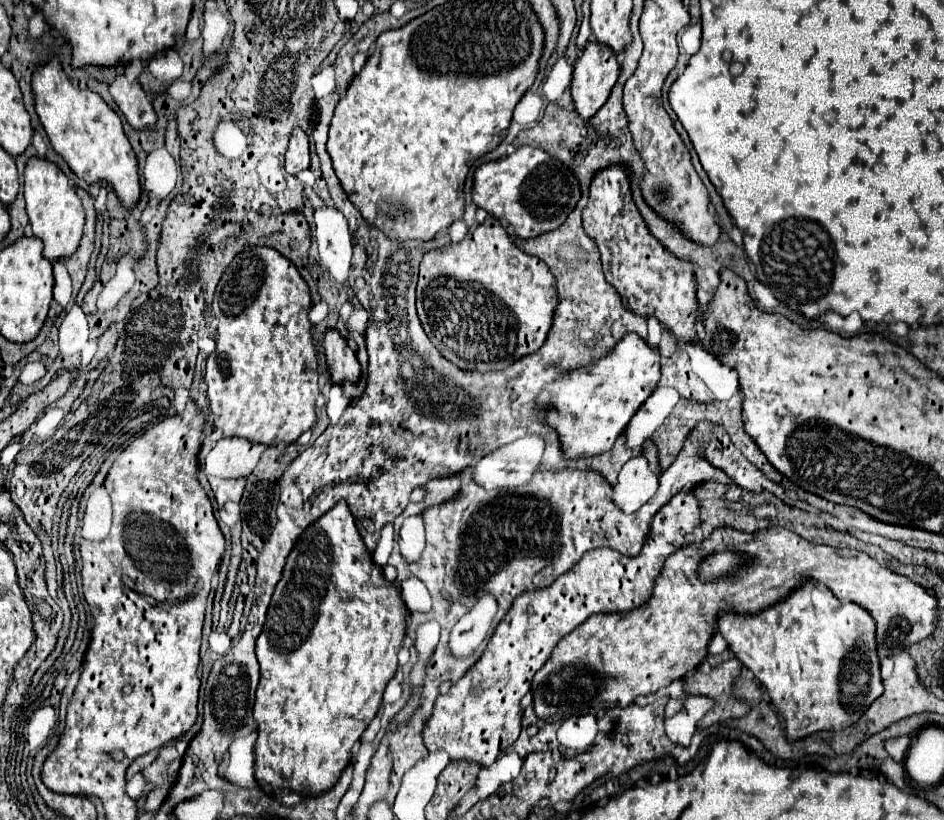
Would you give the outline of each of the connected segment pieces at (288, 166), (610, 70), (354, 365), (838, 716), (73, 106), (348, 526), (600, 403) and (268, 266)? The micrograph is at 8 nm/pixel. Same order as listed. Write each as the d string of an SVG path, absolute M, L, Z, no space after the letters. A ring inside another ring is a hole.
M295 128L291 132L289 148L285 154L285 170L297 176L301 170L307 170L307 168L309 168L309 140L301 128Z
M589 42L575 62L571 96L581 118L591 118L611 94L621 66L615 52L599 42Z
M329 328L321 344L325 350L327 368L333 382L339 382L339 384L343 384L345 380L355 382L361 376L361 366L355 350L347 344L347 338L343 338L337 330Z
M803 580L789 596L761 612L743 614L723 610L717 618L717 628L729 644L729 650L755 674L765 686L777 712L785 718L787 740L799 740L821 730L841 730L855 724L875 698L883 694L881 664L877 656L875 620L855 602L843 602L817 580Z
M53 56L45 64L37 64L31 82L35 94L37 116L49 134L49 140L57 154L61 154L71 170L87 182L107 182L119 194L123 206L133 206L139 200L139 176L137 158L123 132L121 118L107 102L89 88L79 88L65 74L61 60Z
M345 500L307 526L287 556L255 648L261 666L253 708L259 734L255 778L261 786L271 784L275 790L287 788L315 796L337 784L349 764L353 744L377 716L385 686L399 668L397 654L403 648L407 616L409 608L401 598L401 588L385 580L383 570L373 562Z
M627 334L607 358L593 366L573 370L551 386L543 388L537 402L553 404L559 414L547 418L557 428L563 450L569 458L595 456L607 452L623 434L633 414L651 396L661 378L661 352L637 334Z
M251 246L239 254L225 270L213 300L213 314L219 322L217 348L207 358L203 378L207 386L213 426L223 434L223 438L239 436L263 446L293 444L305 430L315 424L319 374L311 340L311 322L307 318L309 308L309 286L299 276L297 268L273 248Z

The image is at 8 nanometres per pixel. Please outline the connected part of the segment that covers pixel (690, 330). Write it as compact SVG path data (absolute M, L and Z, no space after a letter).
M611 164L599 172L595 172L591 186L589 186L589 202L583 210L583 228L585 232L597 242L601 260L603 260L603 272L611 286L617 288L617 292L623 298L623 304L643 316L655 314L659 322L673 330L677 340L695 340L695 320L697 320L697 298L695 298L695 276L693 276L693 262L681 260L675 254L671 254L647 228L635 200L631 194L631 170L627 164Z

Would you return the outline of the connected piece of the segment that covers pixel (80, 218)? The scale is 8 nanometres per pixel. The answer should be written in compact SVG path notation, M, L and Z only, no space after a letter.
M29 158L25 166L25 202L33 234L39 236L45 244L45 258L57 260L63 256L71 256L77 250L83 234L85 212L81 206L81 198L69 184L65 172L47 158Z

